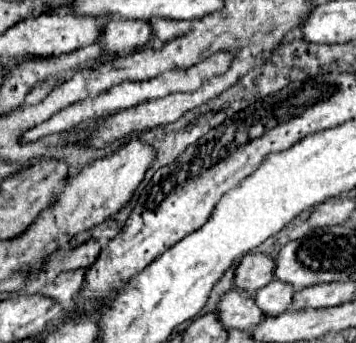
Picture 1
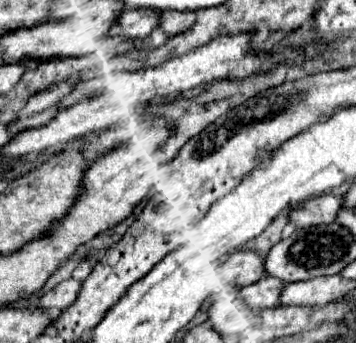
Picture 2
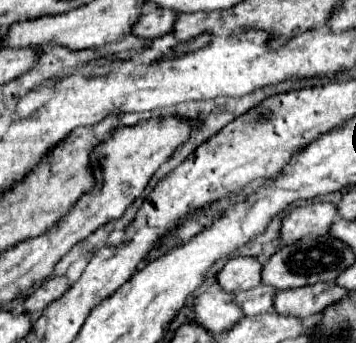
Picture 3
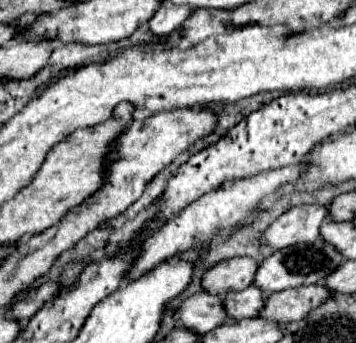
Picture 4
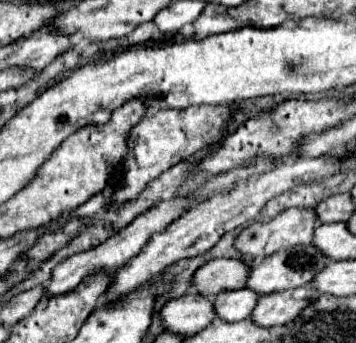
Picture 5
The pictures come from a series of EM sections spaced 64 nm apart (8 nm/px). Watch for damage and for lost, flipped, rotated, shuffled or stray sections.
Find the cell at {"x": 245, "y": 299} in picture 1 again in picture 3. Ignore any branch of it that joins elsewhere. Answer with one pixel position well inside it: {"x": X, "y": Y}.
{"x": 216, "y": 311}

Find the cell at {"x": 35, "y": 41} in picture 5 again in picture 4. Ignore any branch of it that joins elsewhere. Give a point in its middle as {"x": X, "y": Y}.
{"x": 17, "y": 61}

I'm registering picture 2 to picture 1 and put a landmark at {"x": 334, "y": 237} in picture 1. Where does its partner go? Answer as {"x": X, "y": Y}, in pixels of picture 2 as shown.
{"x": 331, "y": 231}

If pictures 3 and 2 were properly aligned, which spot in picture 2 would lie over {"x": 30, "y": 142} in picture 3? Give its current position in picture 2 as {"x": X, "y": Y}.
{"x": 33, "y": 148}

